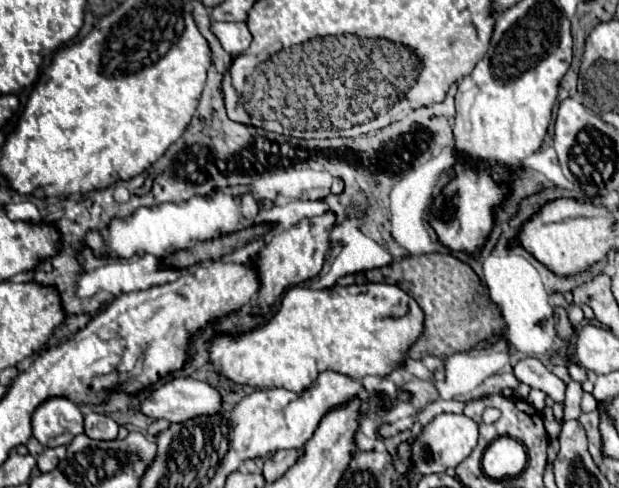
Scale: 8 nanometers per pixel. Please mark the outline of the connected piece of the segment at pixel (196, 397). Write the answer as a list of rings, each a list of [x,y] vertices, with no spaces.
[[[172,379],[150,393],[150,397],[142,403],[140,411],[152,419],[168,419],[170,423],[182,423],[186,419],[198,415],[218,415],[222,411],[222,395],[212,385],[198,379]]]

